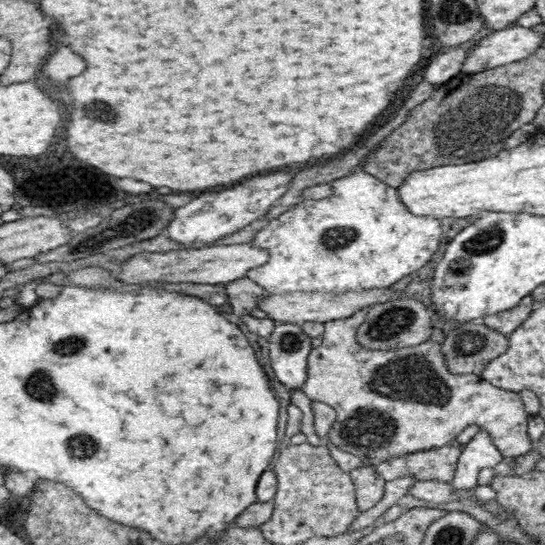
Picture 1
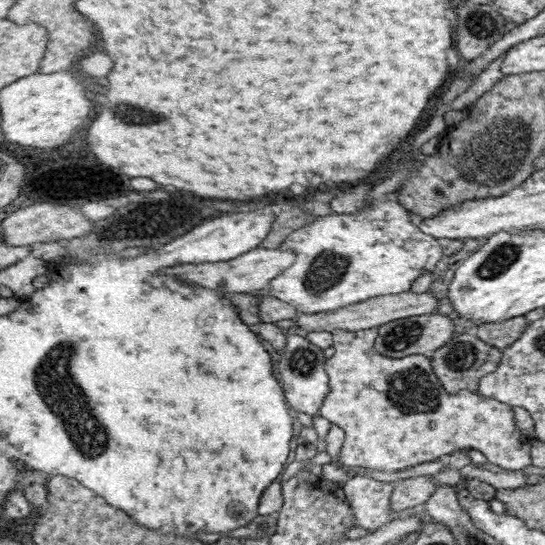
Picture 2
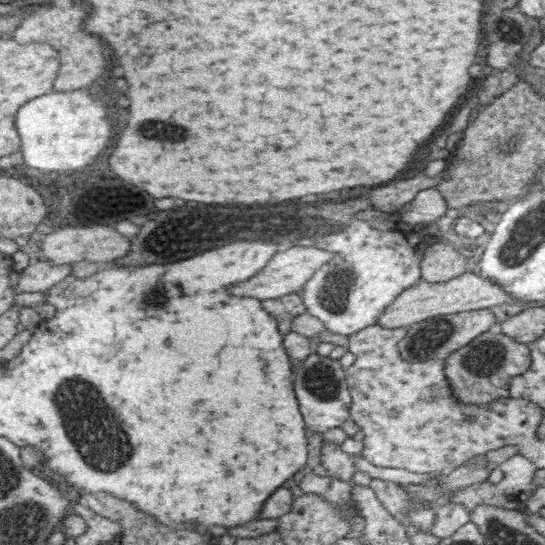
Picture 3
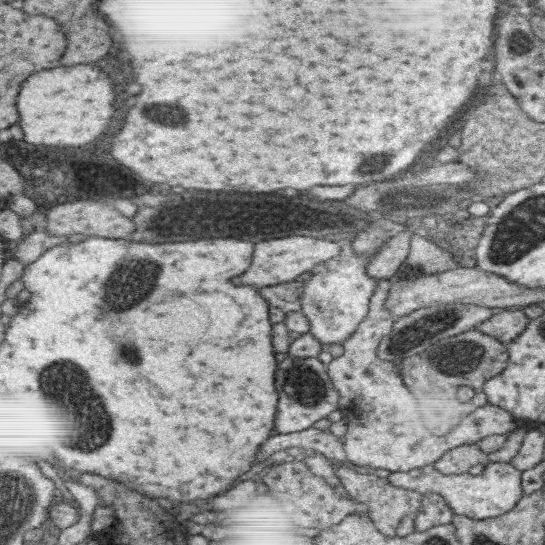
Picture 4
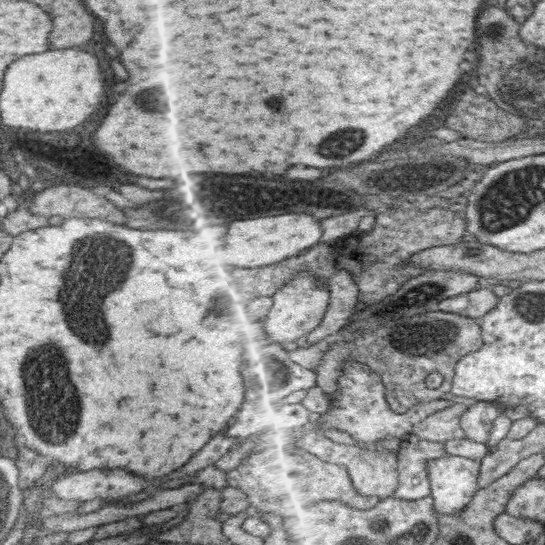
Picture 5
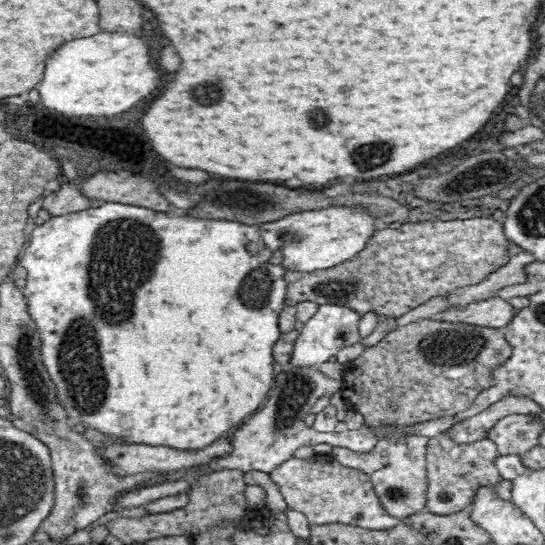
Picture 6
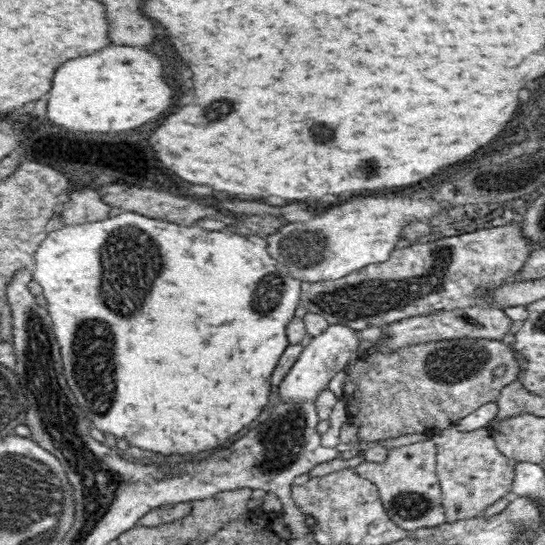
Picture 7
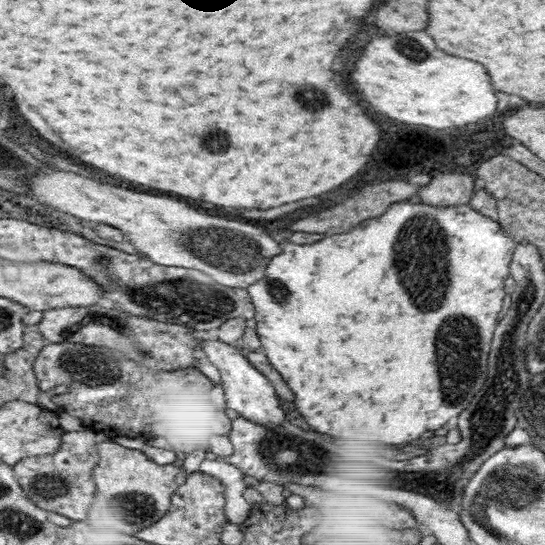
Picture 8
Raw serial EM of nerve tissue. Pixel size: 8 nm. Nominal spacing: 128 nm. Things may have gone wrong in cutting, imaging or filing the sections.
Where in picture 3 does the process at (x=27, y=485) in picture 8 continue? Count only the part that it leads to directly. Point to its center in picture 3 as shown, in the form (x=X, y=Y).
(x=450, y=519)

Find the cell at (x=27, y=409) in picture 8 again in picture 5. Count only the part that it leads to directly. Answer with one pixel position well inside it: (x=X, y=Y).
(x=477, y=424)

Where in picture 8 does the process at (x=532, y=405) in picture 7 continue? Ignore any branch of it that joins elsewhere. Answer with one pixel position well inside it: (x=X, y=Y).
(x=17, y=383)

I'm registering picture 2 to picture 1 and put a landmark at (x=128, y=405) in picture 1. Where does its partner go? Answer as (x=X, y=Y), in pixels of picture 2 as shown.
(x=140, y=411)

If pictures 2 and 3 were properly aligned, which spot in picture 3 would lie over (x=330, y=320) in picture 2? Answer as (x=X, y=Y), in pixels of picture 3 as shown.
(x=347, y=327)

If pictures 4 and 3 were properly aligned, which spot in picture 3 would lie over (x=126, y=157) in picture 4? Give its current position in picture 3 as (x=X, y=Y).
(x=137, y=172)

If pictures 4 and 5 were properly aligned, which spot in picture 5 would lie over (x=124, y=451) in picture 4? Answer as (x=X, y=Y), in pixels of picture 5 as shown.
(x=91, y=449)

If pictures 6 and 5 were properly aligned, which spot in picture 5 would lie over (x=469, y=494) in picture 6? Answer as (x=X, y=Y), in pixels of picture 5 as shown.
(x=441, y=482)

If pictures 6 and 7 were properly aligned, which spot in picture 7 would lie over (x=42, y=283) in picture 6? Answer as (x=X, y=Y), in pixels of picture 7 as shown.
(x=50, y=298)

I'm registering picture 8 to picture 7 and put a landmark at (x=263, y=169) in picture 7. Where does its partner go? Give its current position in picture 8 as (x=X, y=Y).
(x=282, y=175)

